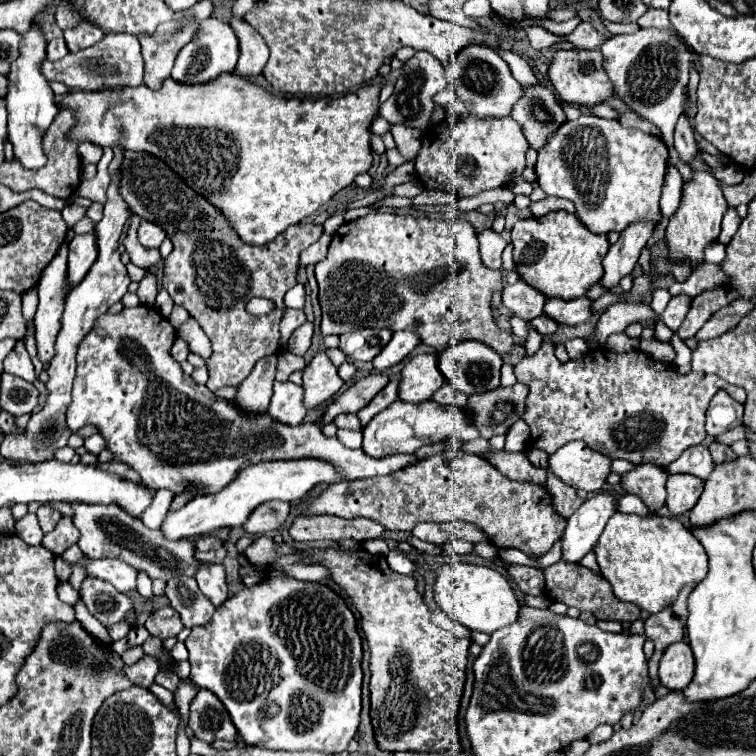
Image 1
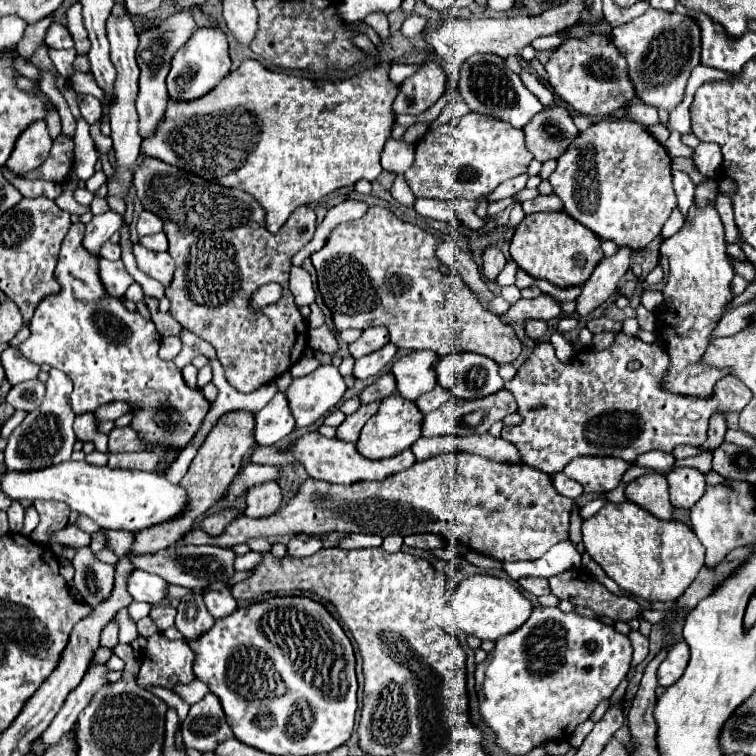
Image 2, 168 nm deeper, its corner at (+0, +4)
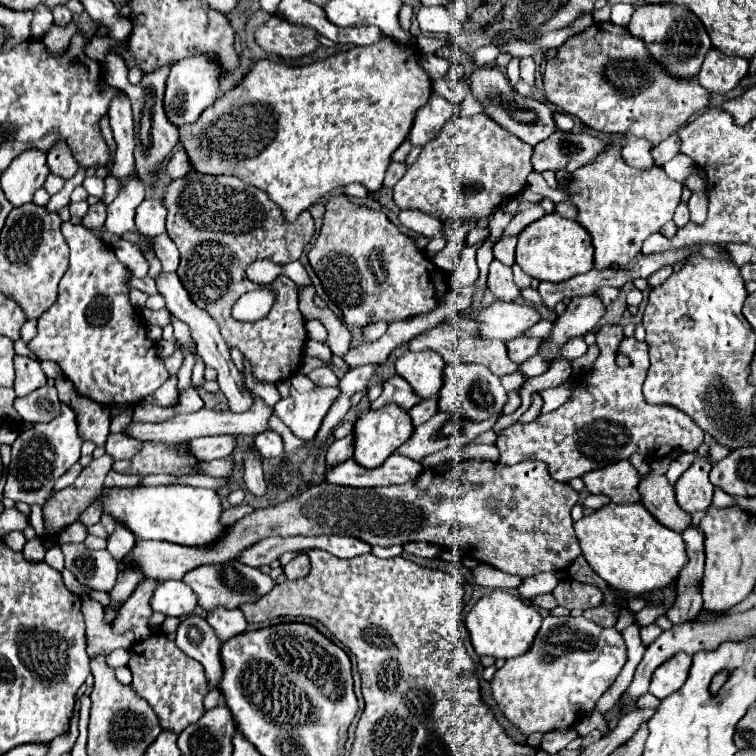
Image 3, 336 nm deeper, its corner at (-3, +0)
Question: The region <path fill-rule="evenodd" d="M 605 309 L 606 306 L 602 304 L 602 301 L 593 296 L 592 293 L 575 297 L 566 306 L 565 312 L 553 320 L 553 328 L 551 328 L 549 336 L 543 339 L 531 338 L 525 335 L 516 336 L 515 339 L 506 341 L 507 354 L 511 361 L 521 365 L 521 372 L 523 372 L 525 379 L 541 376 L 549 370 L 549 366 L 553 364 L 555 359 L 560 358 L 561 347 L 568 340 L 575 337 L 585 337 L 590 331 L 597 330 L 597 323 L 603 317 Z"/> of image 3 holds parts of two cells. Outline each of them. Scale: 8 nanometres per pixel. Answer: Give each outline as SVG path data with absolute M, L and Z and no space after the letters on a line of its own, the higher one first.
M592 293L573 298L571 302L569 302L569 305L566 306L565 312L553 320L553 328L551 328L549 336L540 339L538 352L520 364L521 372L523 372L522 374L525 376L525 379L545 374L545 372L549 370L549 366L553 364L553 361L560 358L561 347L563 347L568 340L575 337L585 337L590 331L597 330L597 323L599 319L603 317L605 309L606 306L602 304L602 301L596 298L596 296L593 296Z
M519 335L515 339L506 341L507 354L511 361L518 365L535 355L539 346L540 339L538 337L531 338L525 335Z

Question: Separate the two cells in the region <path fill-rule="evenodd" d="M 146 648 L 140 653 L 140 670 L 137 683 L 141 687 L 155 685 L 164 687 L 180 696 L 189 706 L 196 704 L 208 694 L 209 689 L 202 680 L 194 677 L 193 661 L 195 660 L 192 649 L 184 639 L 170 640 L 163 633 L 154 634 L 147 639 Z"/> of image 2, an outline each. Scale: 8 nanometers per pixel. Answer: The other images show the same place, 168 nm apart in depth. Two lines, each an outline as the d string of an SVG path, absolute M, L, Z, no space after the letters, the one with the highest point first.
M163 633L154 634L147 639L146 648L140 653L140 670L137 683L141 687L155 685L173 691L176 683L187 683L194 680L193 661L195 660L192 649L184 639L170 640Z
M194 677L194 680L187 683L176 683L173 686L173 692L180 696L189 706L196 704L208 694L209 689L202 680Z

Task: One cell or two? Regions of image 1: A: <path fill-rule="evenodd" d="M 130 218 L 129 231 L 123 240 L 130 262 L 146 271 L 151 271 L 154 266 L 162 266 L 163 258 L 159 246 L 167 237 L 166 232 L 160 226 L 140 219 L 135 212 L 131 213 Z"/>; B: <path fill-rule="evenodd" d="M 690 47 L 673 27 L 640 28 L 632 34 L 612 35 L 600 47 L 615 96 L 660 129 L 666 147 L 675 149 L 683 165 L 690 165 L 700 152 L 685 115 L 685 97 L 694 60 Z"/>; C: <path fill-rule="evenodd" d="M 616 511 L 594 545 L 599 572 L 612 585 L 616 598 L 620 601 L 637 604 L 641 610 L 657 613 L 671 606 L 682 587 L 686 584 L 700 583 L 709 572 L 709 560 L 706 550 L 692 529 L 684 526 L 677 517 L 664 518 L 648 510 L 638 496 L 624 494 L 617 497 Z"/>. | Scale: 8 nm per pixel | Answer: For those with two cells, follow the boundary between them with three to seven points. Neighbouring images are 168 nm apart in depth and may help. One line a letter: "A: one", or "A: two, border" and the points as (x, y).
A: two, border (141, 219), (136, 226), (136, 238), (146, 247), (156, 247), (158, 249)
B: two, border (684, 113), (679, 116), (674, 126), (673, 139), (675, 148)
C: two, border (617, 513), (636, 513), (654, 514)

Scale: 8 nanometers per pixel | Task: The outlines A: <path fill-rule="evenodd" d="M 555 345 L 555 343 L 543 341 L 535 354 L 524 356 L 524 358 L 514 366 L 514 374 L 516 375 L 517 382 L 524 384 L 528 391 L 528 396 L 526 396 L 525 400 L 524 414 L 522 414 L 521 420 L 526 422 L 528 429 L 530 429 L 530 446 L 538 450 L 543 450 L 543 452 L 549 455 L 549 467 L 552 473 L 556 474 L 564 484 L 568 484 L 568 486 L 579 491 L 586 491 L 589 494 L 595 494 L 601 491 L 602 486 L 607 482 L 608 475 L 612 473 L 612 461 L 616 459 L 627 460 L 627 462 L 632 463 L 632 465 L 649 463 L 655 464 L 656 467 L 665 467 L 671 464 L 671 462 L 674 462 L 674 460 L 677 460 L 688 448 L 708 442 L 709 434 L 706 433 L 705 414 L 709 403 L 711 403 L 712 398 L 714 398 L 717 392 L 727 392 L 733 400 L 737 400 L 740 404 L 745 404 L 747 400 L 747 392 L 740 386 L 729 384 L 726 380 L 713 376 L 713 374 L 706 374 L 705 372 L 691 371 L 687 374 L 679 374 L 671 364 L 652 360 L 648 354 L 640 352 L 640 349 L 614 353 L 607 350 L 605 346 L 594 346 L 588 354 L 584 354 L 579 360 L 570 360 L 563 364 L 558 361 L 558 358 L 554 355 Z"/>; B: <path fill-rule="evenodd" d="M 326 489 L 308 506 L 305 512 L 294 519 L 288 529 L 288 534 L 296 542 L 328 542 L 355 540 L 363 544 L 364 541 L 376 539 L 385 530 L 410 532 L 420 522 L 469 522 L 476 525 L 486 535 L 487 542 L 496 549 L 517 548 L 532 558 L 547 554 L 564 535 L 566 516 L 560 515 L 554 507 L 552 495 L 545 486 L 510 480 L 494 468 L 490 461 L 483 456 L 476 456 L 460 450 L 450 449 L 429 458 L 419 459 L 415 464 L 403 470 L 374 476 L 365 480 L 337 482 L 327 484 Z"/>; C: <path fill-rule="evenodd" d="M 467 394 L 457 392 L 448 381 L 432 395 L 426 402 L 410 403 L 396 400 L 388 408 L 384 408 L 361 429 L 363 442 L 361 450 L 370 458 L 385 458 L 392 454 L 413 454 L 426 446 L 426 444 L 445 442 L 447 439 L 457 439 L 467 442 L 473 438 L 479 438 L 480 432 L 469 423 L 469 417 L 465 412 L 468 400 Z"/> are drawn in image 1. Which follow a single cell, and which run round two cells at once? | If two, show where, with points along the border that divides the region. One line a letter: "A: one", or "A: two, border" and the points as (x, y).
A: two, border (549, 455), (568, 441), (578, 439), (613, 460)
B: two, border (301, 515), (328, 514), (345, 519), (363, 517), (376, 521), (385, 529)
C: two, border (431, 400), (445, 406), (464, 409)

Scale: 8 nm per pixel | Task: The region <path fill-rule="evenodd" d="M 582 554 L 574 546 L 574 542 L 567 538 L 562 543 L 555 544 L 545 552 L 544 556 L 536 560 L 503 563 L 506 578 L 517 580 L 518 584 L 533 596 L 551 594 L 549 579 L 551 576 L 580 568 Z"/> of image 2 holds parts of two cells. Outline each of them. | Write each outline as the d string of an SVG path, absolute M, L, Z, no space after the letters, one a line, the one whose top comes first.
M567 538L562 543L551 546L544 556L536 560L503 563L502 567L504 576L515 581L528 576L550 579L571 568L580 568L581 561L582 554L574 546L574 542Z
M528 576L520 579L518 584L533 596L540 597L542 595L551 594L549 579L538 576Z

